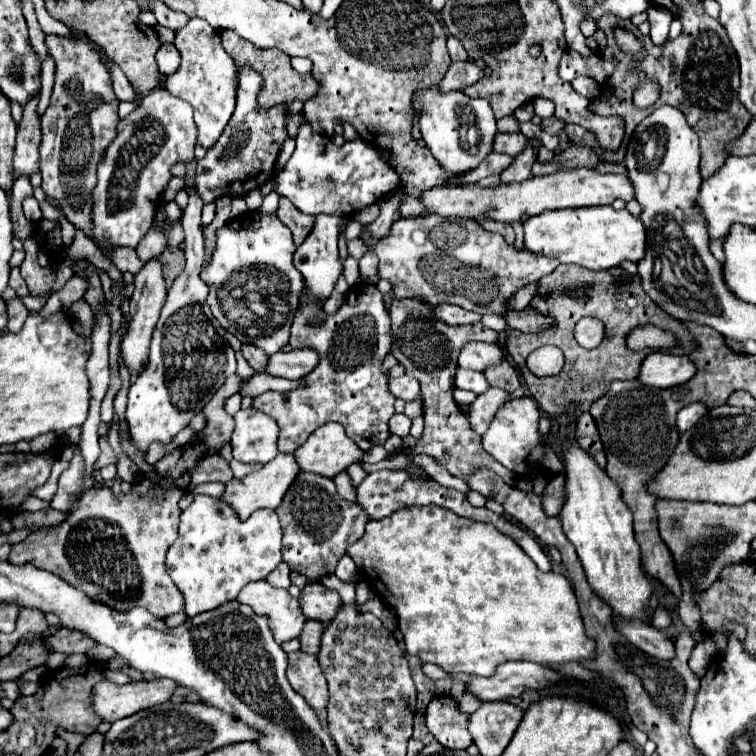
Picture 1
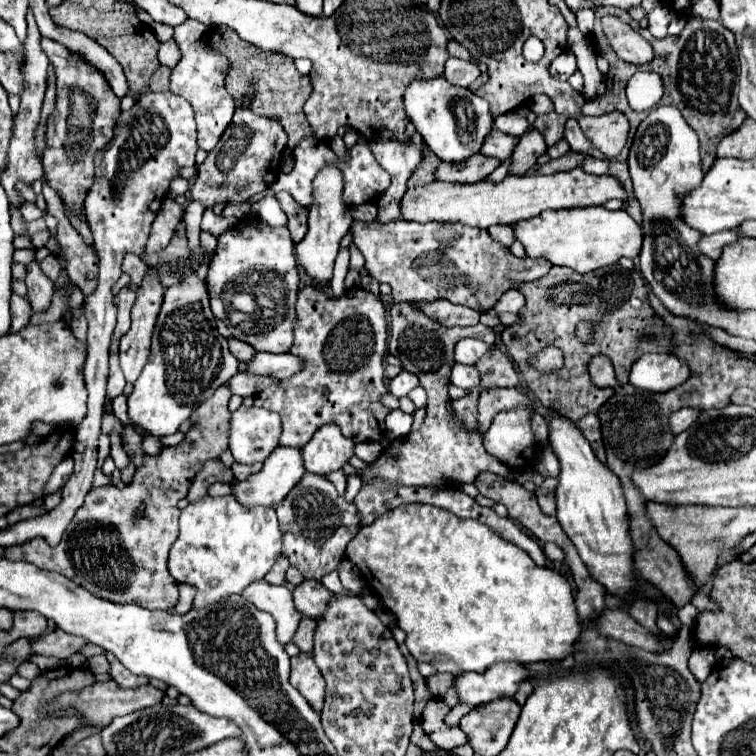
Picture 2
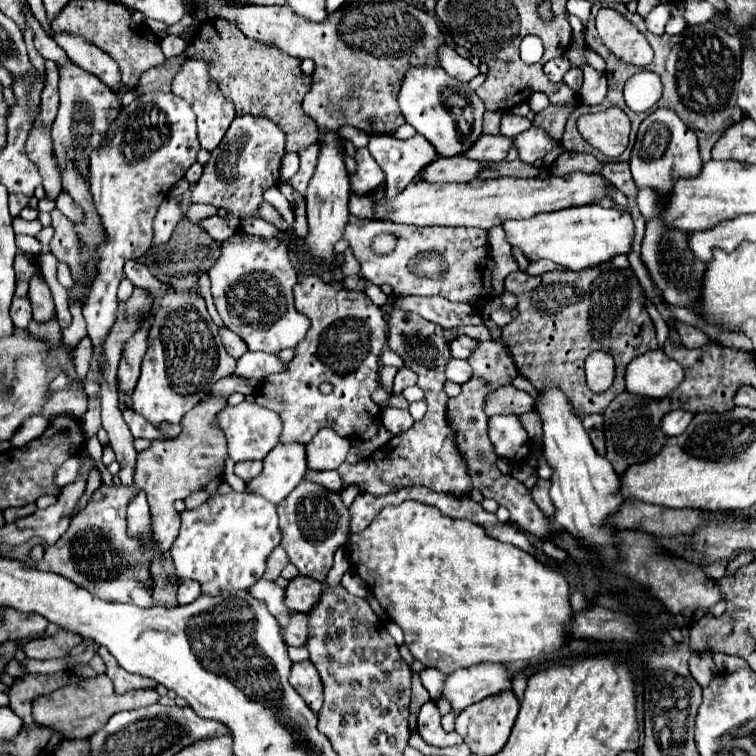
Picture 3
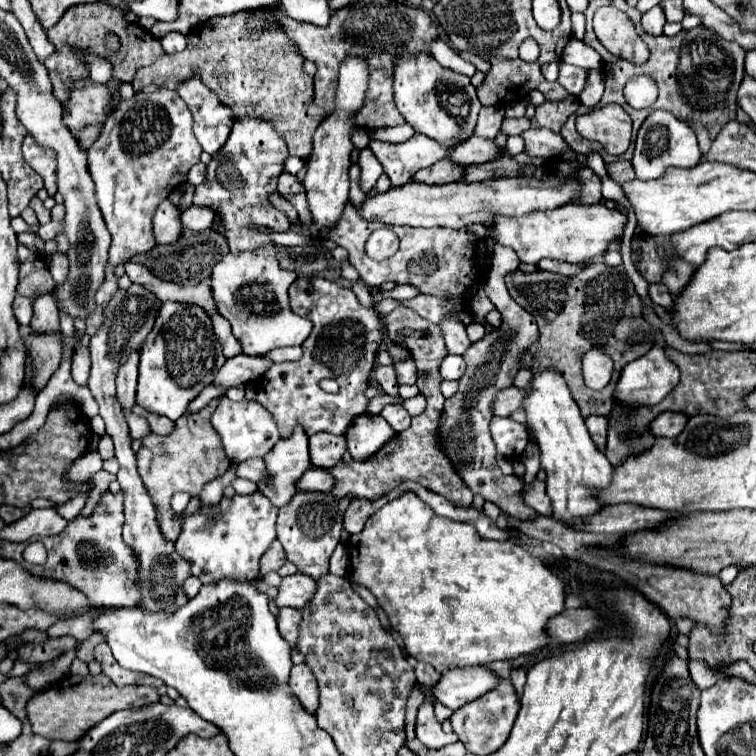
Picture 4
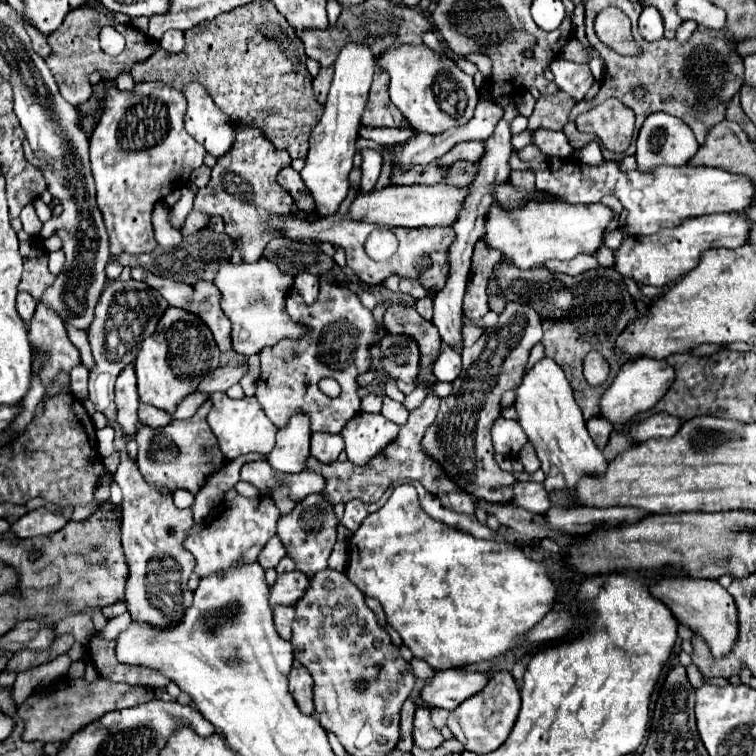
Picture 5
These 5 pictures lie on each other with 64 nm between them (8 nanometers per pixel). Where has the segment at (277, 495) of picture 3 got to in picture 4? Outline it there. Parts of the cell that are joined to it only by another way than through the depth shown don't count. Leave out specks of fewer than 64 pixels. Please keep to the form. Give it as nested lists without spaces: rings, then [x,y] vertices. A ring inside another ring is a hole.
[[[302,428],[294,430],[294,436],[278,440],[276,446],[264,456],[266,462],[266,480],[258,486],[276,508],[282,508],[296,494],[298,478],[310,468],[308,456],[308,438]]]

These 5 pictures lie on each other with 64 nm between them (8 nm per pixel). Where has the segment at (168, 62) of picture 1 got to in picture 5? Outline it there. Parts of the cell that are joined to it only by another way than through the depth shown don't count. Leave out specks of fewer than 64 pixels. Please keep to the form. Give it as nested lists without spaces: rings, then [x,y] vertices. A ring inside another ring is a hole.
[[[170,30],[162,36],[160,40],[160,46],[166,50],[166,52],[182,52],[184,48],[184,36],[180,30]]]

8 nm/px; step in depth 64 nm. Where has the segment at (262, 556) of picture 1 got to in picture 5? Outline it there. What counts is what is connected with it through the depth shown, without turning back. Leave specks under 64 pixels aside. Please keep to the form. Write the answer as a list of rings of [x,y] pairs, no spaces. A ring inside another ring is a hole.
[[[268,494],[252,498],[238,495],[232,501],[223,500],[202,522],[194,522],[188,540],[184,540],[184,548],[196,558],[194,572],[200,578],[206,578],[210,574],[220,574],[230,568],[256,562],[266,542],[276,536],[278,518],[280,512]]]

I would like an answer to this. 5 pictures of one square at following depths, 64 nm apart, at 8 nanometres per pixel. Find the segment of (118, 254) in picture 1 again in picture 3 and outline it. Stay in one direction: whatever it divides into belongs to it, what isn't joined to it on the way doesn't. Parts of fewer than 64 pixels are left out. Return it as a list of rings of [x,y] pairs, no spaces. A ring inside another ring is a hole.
[[[128,260],[128,262],[124,264],[124,274],[126,274],[126,278],[128,278],[134,286],[152,292],[156,298],[162,298],[166,292],[172,290],[172,286],[166,286],[166,284],[162,284],[160,280],[156,280],[156,278],[150,274],[150,270],[148,270],[142,262],[138,262],[138,260]]]

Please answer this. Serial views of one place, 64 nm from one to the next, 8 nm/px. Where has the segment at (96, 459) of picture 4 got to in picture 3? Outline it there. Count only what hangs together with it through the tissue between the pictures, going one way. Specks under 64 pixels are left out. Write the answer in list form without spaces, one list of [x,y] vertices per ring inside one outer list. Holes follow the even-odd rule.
[[[72,456],[70,460],[66,460],[66,464],[62,464],[62,468],[58,468],[58,472],[56,472],[56,476],[54,476],[58,488],[62,488],[62,486],[66,486],[68,482],[76,480],[78,470],[80,470],[80,464],[82,464],[82,460],[80,460],[78,456]]]

